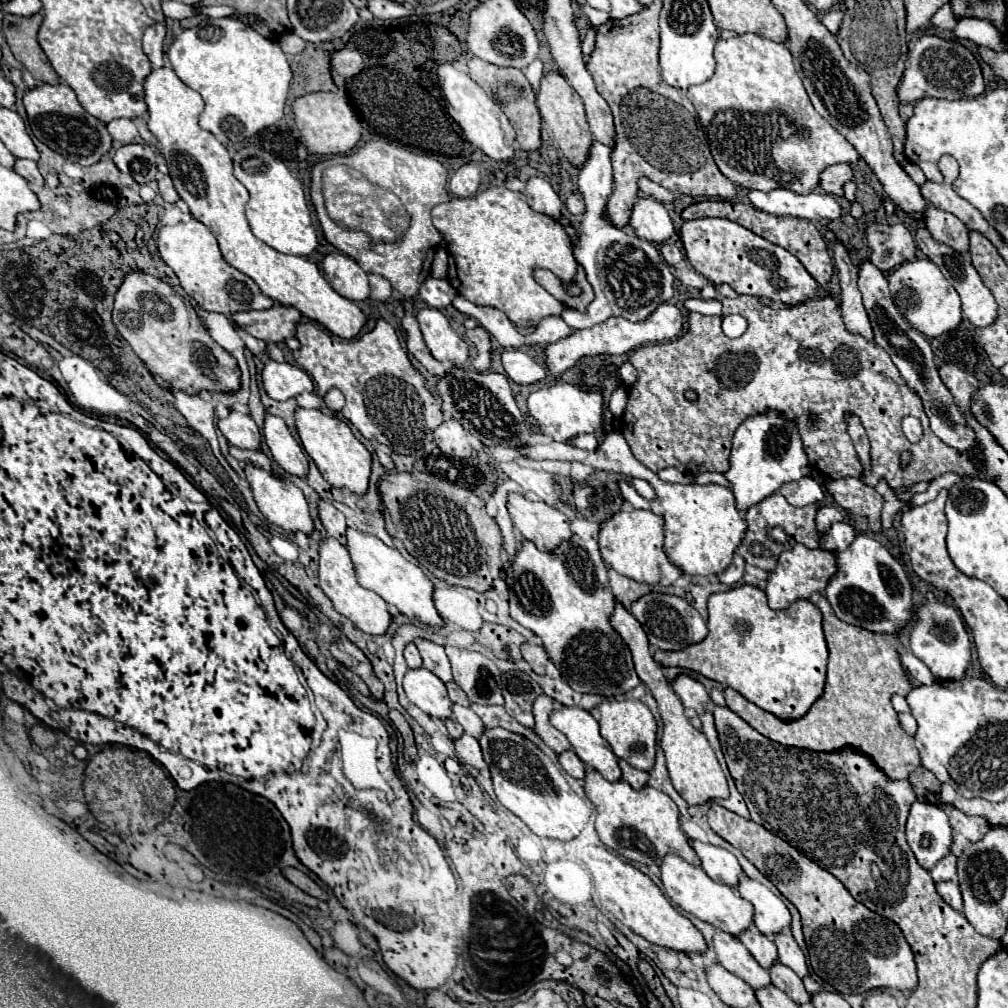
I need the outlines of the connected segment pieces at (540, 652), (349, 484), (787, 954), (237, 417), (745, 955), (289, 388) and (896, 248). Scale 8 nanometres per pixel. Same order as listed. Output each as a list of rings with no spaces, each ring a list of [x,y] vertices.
[[[522,644],[522,656],[524,660],[532,666],[532,670],[536,674],[544,674],[544,666],[548,664],[548,654],[544,650],[544,646],[536,646],[536,644]]]
[[[296,410],[296,430],[300,434],[300,442],[308,456],[316,462],[322,476],[334,486],[334,488],[348,488],[354,494],[366,494],[370,472],[372,472],[372,454],[366,450],[366,446],[354,436],[350,426],[332,416],[324,414],[322,410]]]
[[[786,928],[784,932],[778,932],[772,936],[774,944],[778,946],[778,960],[792,968],[800,978],[804,978],[808,974],[808,964],[806,964],[806,956],[802,954],[800,946],[796,944],[792,932]]]
[[[232,410],[228,418],[218,420],[218,428],[222,430],[222,434],[228,438],[232,446],[246,448],[246,450],[260,450],[262,434],[250,416]]]
[[[716,932],[714,934],[714,950],[718,956],[718,962],[732,974],[740,976],[744,982],[748,982],[754,990],[760,990],[770,984],[768,970],[762,968],[754,956],[740,944],[740,940],[728,932]]]
[[[268,360],[262,372],[262,382],[270,398],[288,400],[302,392],[314,392],[314,382],[306,370],[288,364]]]
[[[868,222],[866,226],[868,246],[872,250],[870,262],[882,272],[890,272],[902,262],[910,262],[916,256],[916,242],[904,224],[878,224]]]

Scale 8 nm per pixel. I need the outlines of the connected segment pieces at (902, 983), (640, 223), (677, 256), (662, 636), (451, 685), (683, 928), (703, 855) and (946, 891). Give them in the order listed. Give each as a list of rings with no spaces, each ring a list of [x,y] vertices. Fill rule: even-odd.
[[[720,804],[710,806],[708,822],[718,836],[740,848],[742,854],[798,908],[810,966],[836,992],[862,994],[872,988],[916,988],[918,974],[914,952],[894,922],[856,902],[836,876],[760,824],[742,818]]]
[[[642,196],[636,200],[630,226],[634,228],[638,238],[656,244],[664,244],[674,234],[674,226],[668,210],[664,208],[664,204],[652,200],[650,196]]]
[[[664,244],[664,246],[660,246],[660,254],[664,256],[664,260],[668,262],[668,264],[678,264],[684,256],[682,256],[682,252],[676,248],[676,246],[672,246],[672,244]]]
[[[646,594],[642,598],[638,598],[632,604],[632,614],[636,616],[636,620],[642,624],[644,632],[648,634],[650,644],[662,648],[662,650],[682,650],[690,644],[696,644],[700,640],[706,638],[708,630],[706,624],[702,620],[702,616],[698,614],[698,610],[694,606],[690,606],[684,598],[680,596],[672,596],[672,594]]]
[[[448,682],[446,686],[448,686],[448,696],[450,696],[450,700],[452,700],[452,702],[462,704],[462,706],[470,706],[470,700],[468,700],[466,692],[464,692],[456,682]]]
[[[600,848],[600,854],[594,854],[594,856],[596,858],[592,858],[588,866],[592,872],[592,880],[594,880],[600,904],[616,920],[620,920],[624,926],[628,926],[632,932],[646,938],[648,942],[676,950],[676,952],[702,954],[708,950],[702,932],[670,904],[669,899],[662,894],[663,891],[646,874],[642,874],[638,868],[624,862],[616,854],[608,852],[606,848]]]
[[[694,840],[692,846],[702,860],[704,872],[712,880],[722,882],[730,888],[736,888],[736,884],[740,880],[740,874],[742,874],[742,868],[740,868],[740,862],[736,860],[736,856],[732,852],[728,852],[724,848],[718,848],[718,846],[712,846],[712,844],[698,842],[698,840]]]
[[[950,880],[950,882],[940,882],[940,884],[936,884],[936,890],[938,890],[938,894],[940,894],[954,910],[958,910],[958,912],[964,910],[964,902],[960,900],[958,882],[954,882],[954,880]]]

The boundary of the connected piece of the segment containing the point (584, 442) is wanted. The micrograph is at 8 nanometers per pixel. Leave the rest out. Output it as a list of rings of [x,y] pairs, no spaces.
[[[584,434],[584,436],[572,436],[572,444],[584,450],[594,450],[598,446],[598,440],[594,434]]]

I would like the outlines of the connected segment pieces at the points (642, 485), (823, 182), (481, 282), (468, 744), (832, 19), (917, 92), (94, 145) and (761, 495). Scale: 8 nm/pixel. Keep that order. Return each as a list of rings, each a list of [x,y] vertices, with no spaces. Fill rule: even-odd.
[[[632,478],[632,484],[634,488],[640,492],[640,496],[644,496],[646,500],[652,500],[656,494],[654,494],[654,488],[646,482],[646,480],[640,480],[640,478]]]
[[[834,164],[834,166],[828,166],[822,176],[820,176],[820,186],[832,194],[832,196],[838,196],[842,198],[844,196],[844,184],[850,182],[854,178],[852,174],[852,168],[850,164]]]
[[[488,188],[470,198],[452,196],[450,202],[438,204],[432,210],[432,222],[444,234],[444,240],[448,242],[448,248],[446,248],[448,250],[448,280],[458,290],[458,294],[474,304],[502,310],[516,326],[530,328],[530,326],[536,326],[546,316],[562,314],[562,304],[552,294],[548,294],[540,284],[534,282],[532,278],[534,268],[546,268],[554,272],[562,280],[562,284],[568,288],[568,292],[572,292],[574,296],[576,292],[580,292],[576,284],[572,282],[572,278],[576,276],[578,262],[574,258],[574,250],[572,250],[572,242],[568,234],[564,232],[562,224],[556,222],[554,218],[534,212],[528,206],[526,196],[522,192],[512,192],[508,188]]]
[[[464,734],[458,740],[454,740],[454,746],[456,746],[456,758],[462,764],[470,764],[470,766],[474,766],[478,770],[486,770],[488,768],[488,764],[484,762],[482,750],[480,750],[480,744],[478,744],[476,738]]]
[[[830,10],[830,12],[826,12],[824,18],[822,18],[822,24],[824,24],[832,34],[836,34],[838,28],[840,28],[840,24],[842,24],[842,12],[840,12],[840,10]]]
[[[920,36],[920,40],[914,44],[910,52],[908,68],[904,70],[902,82],[898,86],[900,102],[918,102],[922,98],[960,100],[960,98],[974,98],[982,92],[984,92],[984,78],[980,72],[980,64],[972,56],[972,52],[958,42],[936,36]]]
[[[38,84],[24,94],[24,106],[28,112],[28,124],[32,134],[70,162],[92,166],[112,148],[112,136],[108,134],[106,124],[96,120],[82,108],[76,92],[68,84]]]
[[[768,410],[760,416],[748,416],[748,420],[738,426],[732,440],[730,470],[724,476],[732,482],[738,510],[748,510],[750,506],[774,494],[784,482],[800,480],[802,476],[808,476],[810,470],[812,468],[808,464],[796,422],[782,418],[780,412]]]

